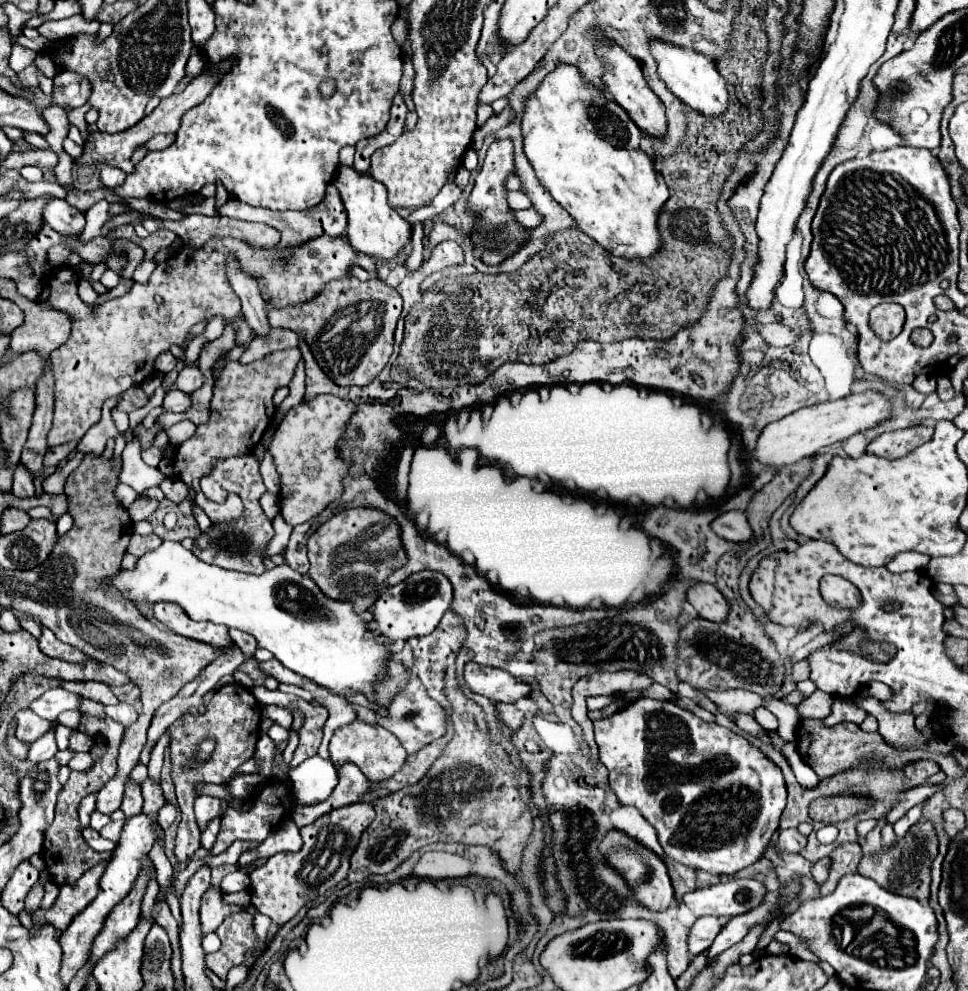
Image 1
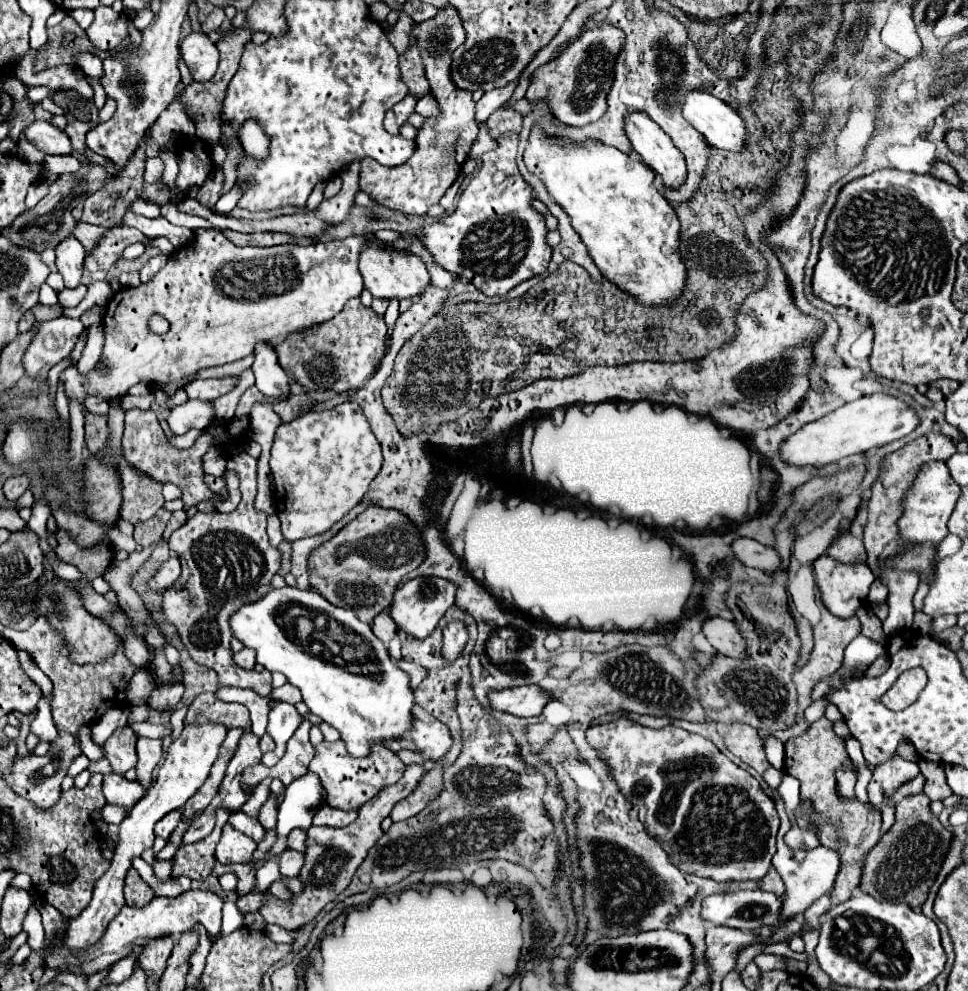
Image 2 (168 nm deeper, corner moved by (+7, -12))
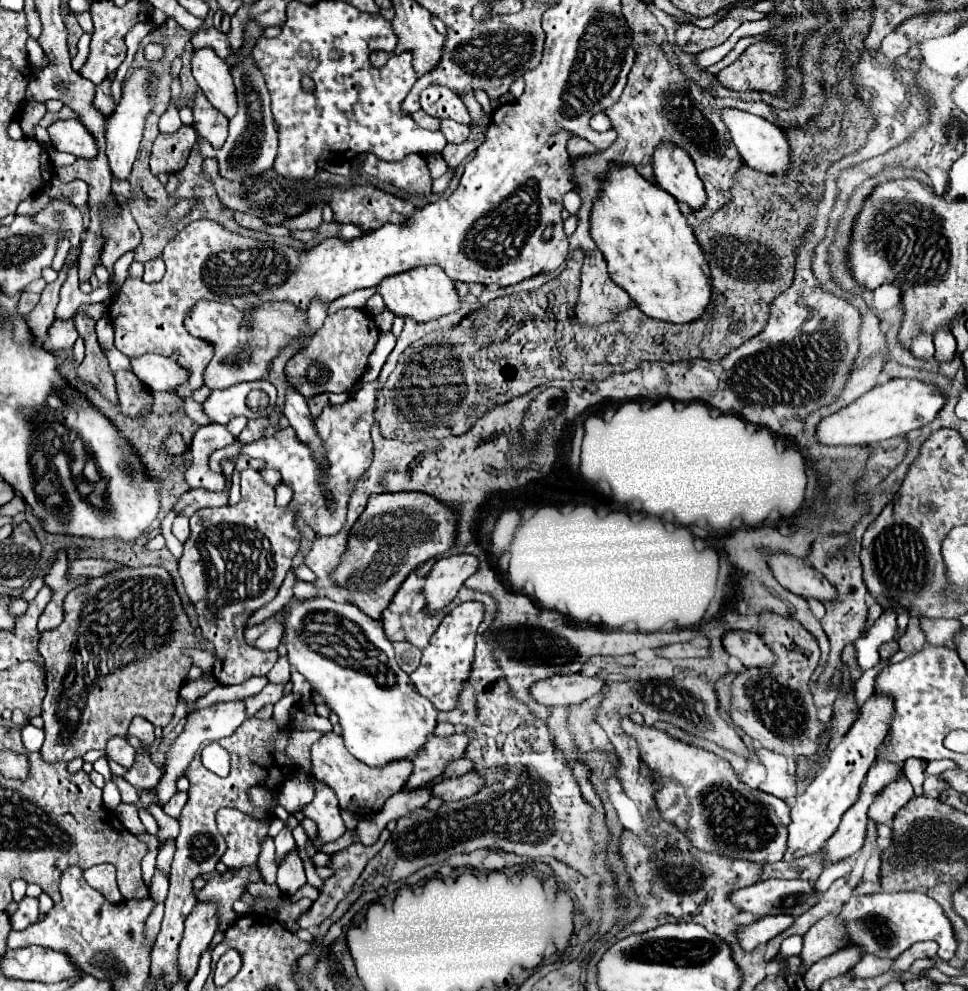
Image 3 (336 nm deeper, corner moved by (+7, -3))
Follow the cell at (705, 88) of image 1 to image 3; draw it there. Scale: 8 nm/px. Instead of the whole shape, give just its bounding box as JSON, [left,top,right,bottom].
[720,108,790,172]

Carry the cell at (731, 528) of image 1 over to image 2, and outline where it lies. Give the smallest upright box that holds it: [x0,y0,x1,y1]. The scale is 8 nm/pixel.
[732,537,780,573]

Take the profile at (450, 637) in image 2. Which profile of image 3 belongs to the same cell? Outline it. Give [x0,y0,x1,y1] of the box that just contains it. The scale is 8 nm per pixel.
[410,602,484,710]

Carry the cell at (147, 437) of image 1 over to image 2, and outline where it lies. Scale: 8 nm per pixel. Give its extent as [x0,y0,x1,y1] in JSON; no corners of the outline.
[122,409,214,507]

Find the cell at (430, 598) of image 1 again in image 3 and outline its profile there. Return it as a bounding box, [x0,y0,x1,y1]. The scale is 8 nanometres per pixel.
[422,554,478,614]

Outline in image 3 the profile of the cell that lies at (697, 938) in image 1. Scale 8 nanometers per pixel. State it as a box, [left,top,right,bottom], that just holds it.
[738,916,794,952]

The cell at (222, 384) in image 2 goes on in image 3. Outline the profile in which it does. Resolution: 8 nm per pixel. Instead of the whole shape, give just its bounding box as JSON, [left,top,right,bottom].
[186,300,308,390]

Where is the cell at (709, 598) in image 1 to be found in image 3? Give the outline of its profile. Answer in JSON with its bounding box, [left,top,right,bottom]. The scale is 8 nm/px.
[722,630,774,666]

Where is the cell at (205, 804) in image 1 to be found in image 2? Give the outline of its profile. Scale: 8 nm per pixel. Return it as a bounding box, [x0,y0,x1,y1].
[172,809,230,879]

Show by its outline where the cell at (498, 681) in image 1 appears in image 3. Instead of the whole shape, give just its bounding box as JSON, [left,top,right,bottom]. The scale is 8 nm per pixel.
[530,674,604,706]

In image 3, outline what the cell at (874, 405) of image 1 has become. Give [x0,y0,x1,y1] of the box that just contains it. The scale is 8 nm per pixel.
[816,380,946,446]

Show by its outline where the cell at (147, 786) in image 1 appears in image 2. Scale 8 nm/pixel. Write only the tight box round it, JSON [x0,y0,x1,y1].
[136,737,162,787]

